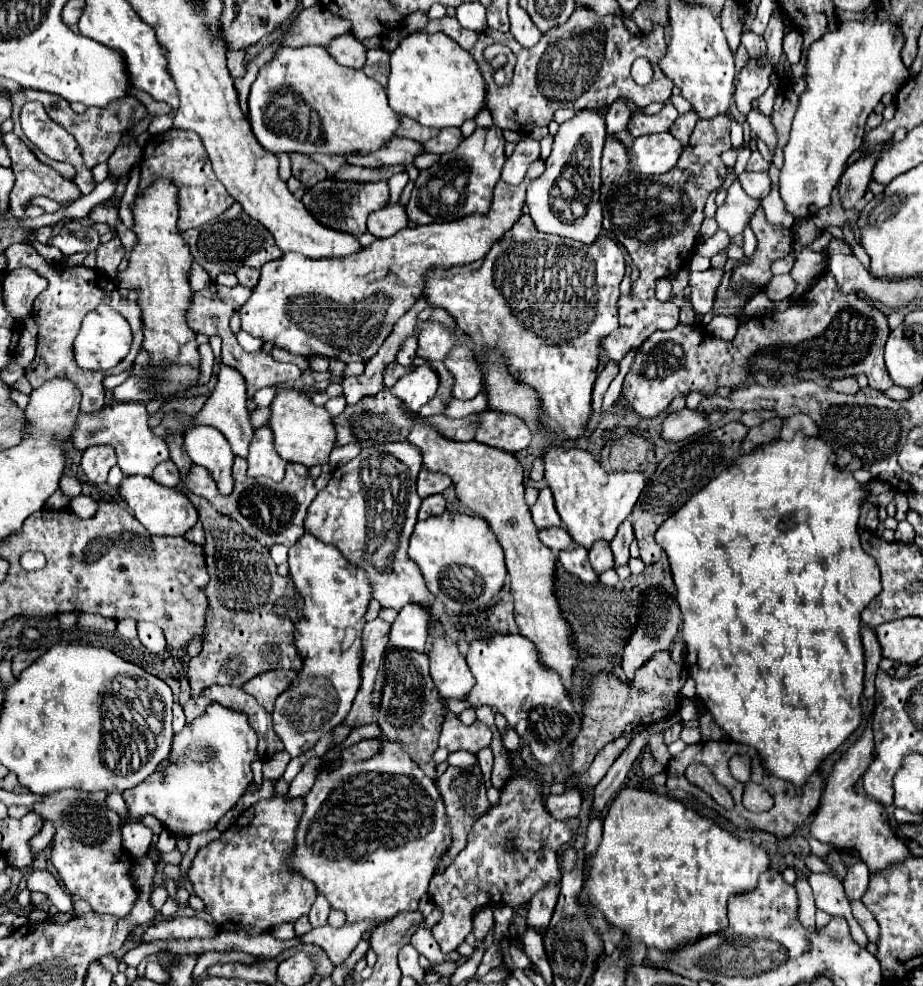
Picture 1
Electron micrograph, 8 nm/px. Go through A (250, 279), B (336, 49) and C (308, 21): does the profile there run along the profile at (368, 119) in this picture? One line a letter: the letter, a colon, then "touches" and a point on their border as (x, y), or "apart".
A: apart
B: touches (340, 63)
C: touches (305, 45)

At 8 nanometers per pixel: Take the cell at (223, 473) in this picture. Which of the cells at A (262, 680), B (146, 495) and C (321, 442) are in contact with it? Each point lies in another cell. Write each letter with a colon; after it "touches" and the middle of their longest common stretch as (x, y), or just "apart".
A: apart
B: apart
C: apart

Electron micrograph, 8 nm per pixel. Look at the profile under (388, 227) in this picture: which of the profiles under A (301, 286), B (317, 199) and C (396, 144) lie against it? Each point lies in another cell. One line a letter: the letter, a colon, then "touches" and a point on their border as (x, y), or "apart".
A: touches (392, 235)
B: touches (370, 214)
C: apart

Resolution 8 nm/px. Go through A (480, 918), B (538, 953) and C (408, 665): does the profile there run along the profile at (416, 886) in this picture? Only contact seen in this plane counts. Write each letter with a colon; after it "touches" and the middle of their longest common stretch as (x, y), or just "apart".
A: apart
B: apart
C: touches (411, 757)

